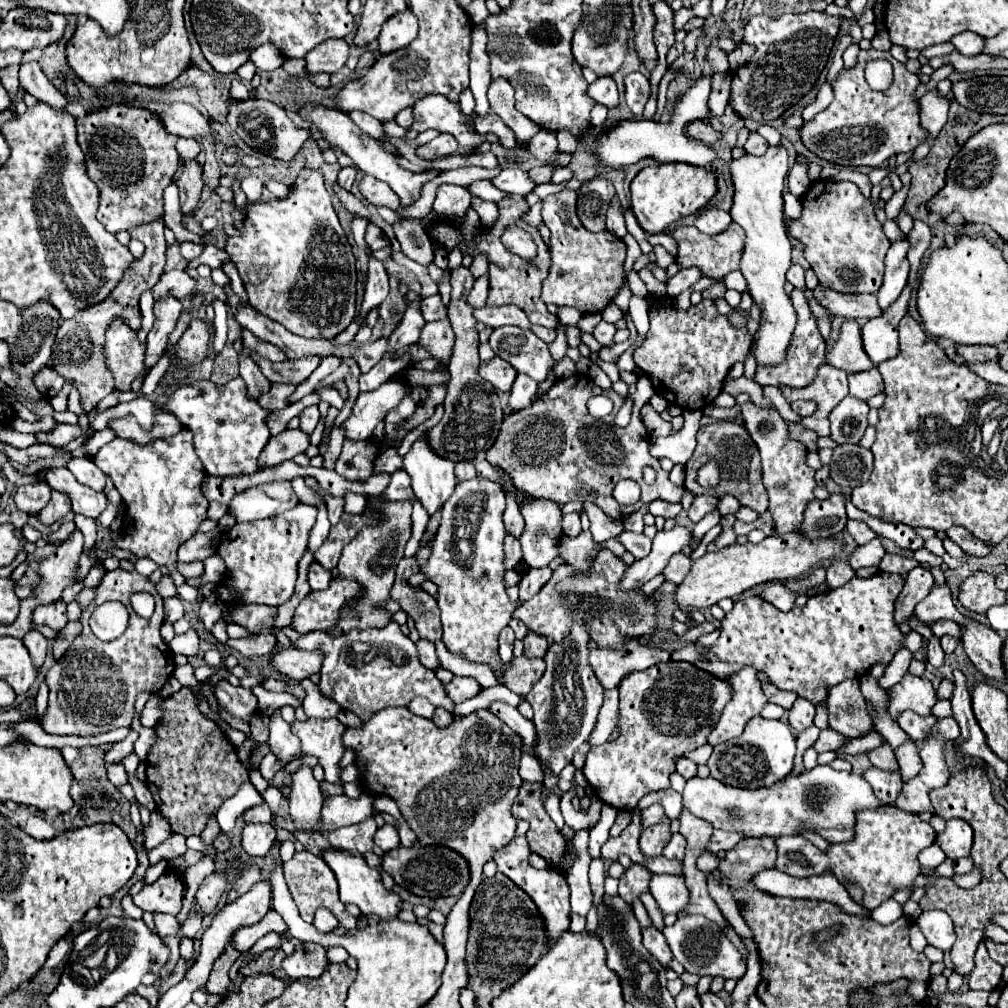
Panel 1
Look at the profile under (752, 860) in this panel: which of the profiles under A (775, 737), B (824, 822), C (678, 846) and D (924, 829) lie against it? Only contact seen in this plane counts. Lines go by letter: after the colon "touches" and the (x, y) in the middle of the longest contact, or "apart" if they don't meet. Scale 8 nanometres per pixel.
A: apart
B: touches (761, 836)
C: apart
D: touches (776, 852)

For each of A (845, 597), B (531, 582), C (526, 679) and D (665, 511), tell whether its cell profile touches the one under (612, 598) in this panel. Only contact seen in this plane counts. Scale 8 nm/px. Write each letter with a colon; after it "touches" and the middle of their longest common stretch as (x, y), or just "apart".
A: touches (623, 646)
B: touches (539, 590)
C: apart
D: apart

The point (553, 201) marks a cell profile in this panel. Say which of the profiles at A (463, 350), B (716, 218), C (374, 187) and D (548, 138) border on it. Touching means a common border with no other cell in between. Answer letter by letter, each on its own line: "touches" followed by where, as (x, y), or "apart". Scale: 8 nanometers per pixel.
A: apart
B: apart
C: apart
D: apart

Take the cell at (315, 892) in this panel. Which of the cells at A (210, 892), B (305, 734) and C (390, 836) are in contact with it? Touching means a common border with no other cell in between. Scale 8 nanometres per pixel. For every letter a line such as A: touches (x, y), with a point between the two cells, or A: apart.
A: apart
B: apart
C: apart

